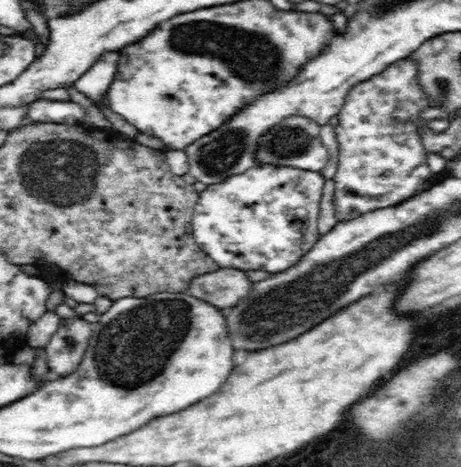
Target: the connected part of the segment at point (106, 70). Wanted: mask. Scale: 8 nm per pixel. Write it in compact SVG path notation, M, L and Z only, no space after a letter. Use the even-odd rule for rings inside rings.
M106 51L94 64L92 68L80 78L76 80L76 90L86 94L89 100L94 103L101 103L112 82L116 77L116 69L118 66L119 51Z

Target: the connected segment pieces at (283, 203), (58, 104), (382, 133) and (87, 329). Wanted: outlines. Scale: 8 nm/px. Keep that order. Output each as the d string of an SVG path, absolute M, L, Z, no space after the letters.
M262 164L199 192L191 220L194 242L219 267L282 272L296 264L319 238L318 214L324 188L320 171Z
M41 100L31 103L28 116L34 123L83 124L85 112L74 102Z
M407 57L393 62L383 72L372 76L370 80L358 83L346 96L346 102L342 106L340 122L335 126L335 139L339 148L338 166L333 180L335 192L333 203L335 216L340 221L352 220L354 217L372 212L388 206L396 206L402 200L414 196L422 190L422 184L432 176L428 164L426 164L426 151L420 138L418 128L424 126L418 112L430 102L426 100L425 88L420 83L420 59Z
M81 317L61 319L58 330L56 330L50 342L44 348L47 356L47 366L52 377L66 378L66 376L70 376L74 371L78 370L77 366L81 363L89 345L89 338L92 332L91 325Z

